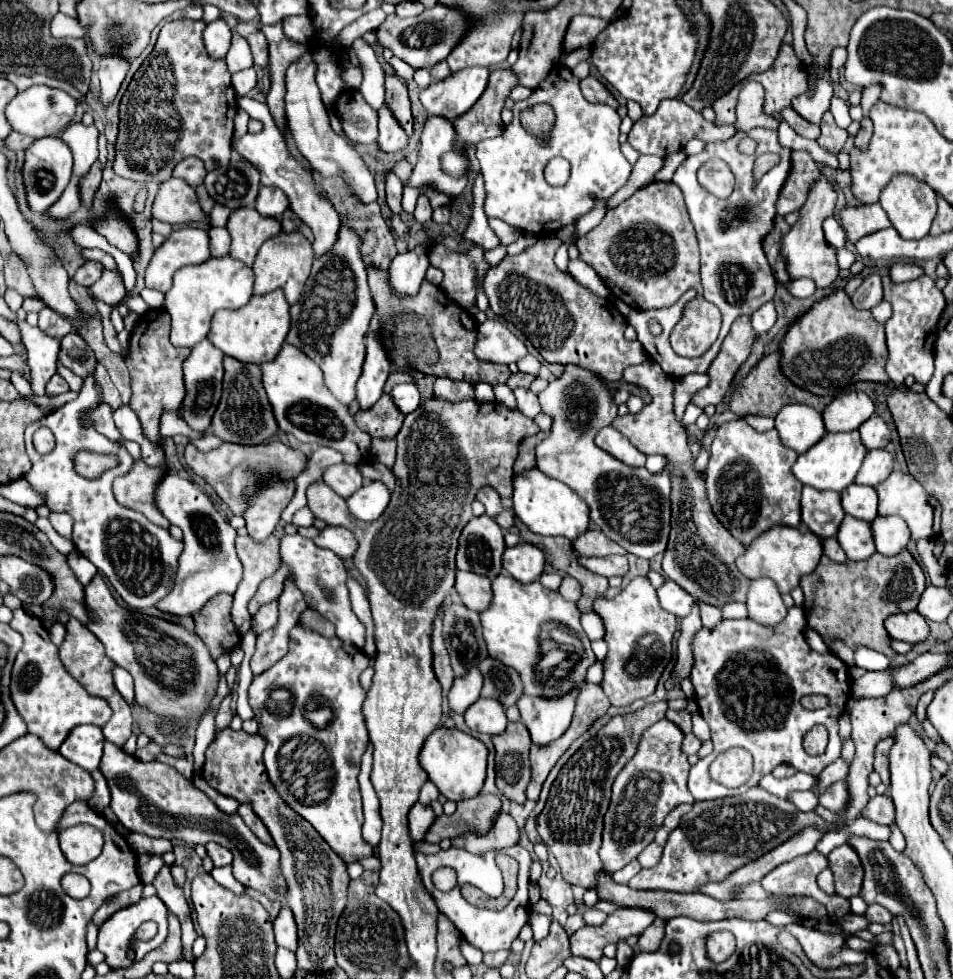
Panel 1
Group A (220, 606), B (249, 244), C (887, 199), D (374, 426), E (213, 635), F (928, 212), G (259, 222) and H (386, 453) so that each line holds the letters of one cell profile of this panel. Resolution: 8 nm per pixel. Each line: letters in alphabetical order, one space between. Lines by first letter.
A E
B G
C F
D
H

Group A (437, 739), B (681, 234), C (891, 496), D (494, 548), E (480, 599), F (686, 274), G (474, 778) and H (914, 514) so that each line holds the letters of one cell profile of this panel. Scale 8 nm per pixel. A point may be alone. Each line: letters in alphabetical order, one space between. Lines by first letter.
A G
B F
C H
D
E

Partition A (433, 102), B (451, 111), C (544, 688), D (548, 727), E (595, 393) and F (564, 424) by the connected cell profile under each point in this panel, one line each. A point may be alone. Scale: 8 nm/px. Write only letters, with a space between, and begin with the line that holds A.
A B
C
D
E F

